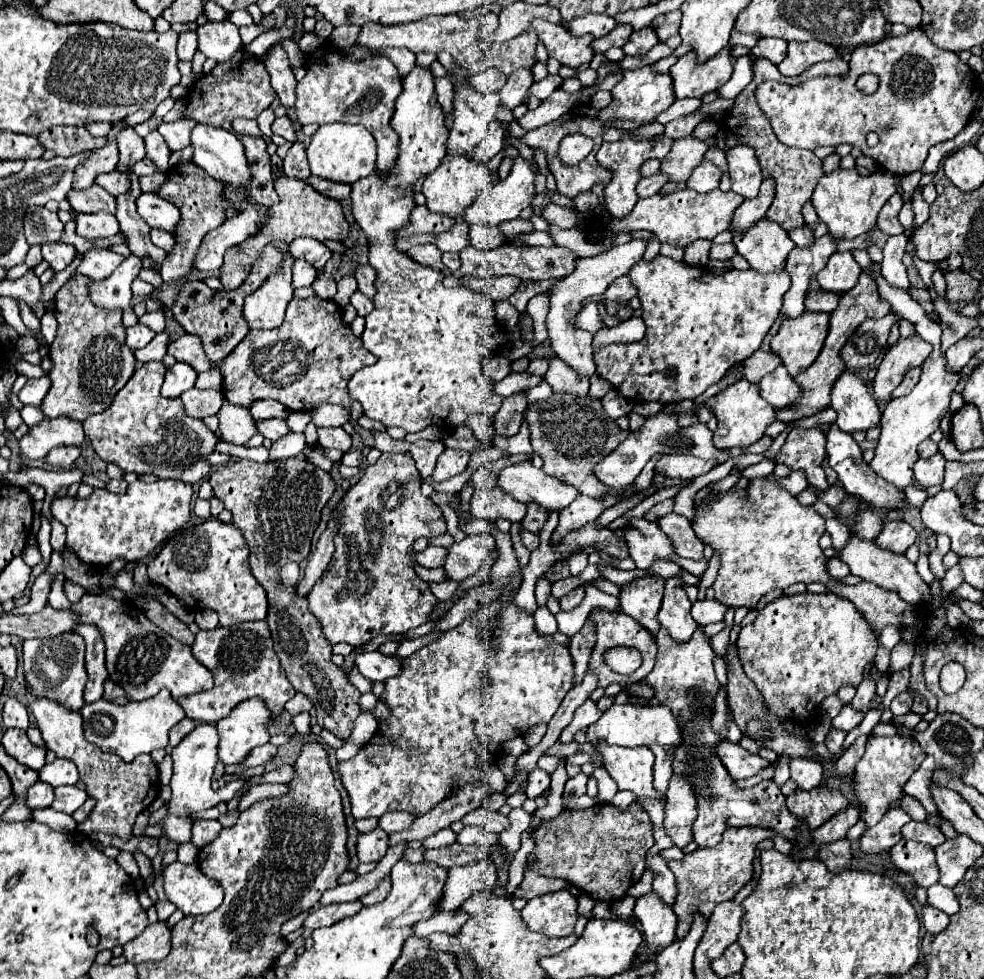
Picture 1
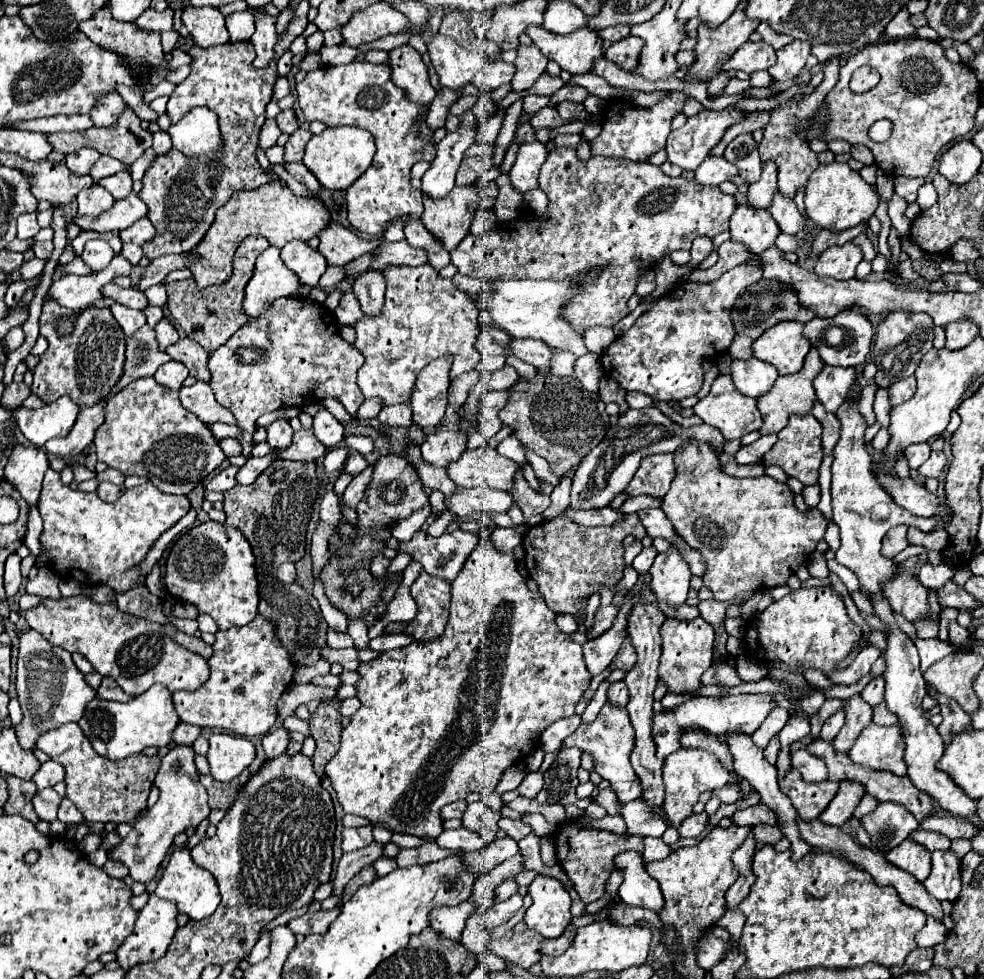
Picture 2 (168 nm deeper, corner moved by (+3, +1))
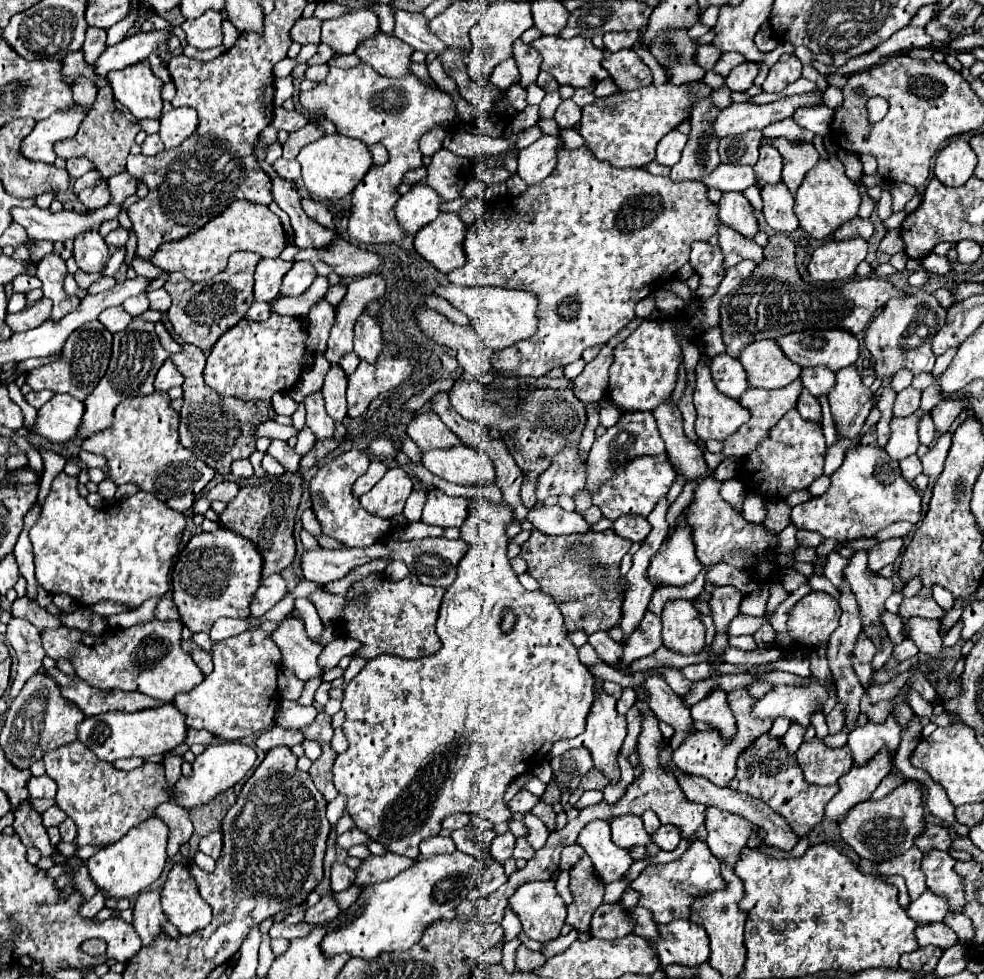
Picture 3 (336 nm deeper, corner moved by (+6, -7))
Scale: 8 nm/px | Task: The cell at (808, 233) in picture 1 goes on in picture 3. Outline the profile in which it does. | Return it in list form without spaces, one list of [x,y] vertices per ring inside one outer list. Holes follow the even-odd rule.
[[[784,182],[768,184],[762,188],[764,218],[768,226],[782,234],[792,234],[800,224],[794,212],[794,196],[788,192]]]

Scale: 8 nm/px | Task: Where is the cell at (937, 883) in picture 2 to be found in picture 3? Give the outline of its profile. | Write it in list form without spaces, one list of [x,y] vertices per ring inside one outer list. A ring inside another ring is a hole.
[[[930,888],[908,906],[908,916],[916,922],[940,922],[946,912],[946,896],[934,896]]]

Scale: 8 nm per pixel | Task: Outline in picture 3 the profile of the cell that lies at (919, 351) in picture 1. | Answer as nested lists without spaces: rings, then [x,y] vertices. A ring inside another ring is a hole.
[[[928,292],[908,294],[906,298],[892,298],[884,310],[864,330],[866,348],[872,354],[872,368],[878,380],[894,378],[896,372],[908,368],[912,374],[930,372],[934,368],[932,336],[944,326],[946,310]]]

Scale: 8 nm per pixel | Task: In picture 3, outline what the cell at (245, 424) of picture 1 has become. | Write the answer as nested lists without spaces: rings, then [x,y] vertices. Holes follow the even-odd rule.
[[[236,460],[232,464],[232,474],[238,476],[238,478],[250,478],[254,474],[250,460]]]

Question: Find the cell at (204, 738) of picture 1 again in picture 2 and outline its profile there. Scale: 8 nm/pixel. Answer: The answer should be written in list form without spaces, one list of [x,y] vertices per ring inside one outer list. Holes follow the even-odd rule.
[[[175,746],[169,750],[167,756],[163,756],[161,768],[155,777],[155,786],[159,788],[159,800],[155,806],[147,810],[145,816],[139,818],[139,822],[133,824],[131,832],[111,850],[109,860],[121,862],[129,868],[129,876],[135,882],[151,882],[163,862],[173,842],[173,838],[179,832],[185,832],[187,828],[197,828],[201,822],[209,816],[207,806],[207,792],[199,781],[195,762],[193,762],[193,748],[191,746]]]

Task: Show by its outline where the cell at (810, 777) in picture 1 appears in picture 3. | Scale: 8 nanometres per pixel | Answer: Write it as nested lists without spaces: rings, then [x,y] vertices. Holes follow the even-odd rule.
[[[818,738],[802,742],[802,746],[796,752],[796,760],[804,772],[804,778],[810,784],[820,786],[834,784],[842,774],[846,774],[852,768],[852,756],[846,746],[832,750],[826,748]]]

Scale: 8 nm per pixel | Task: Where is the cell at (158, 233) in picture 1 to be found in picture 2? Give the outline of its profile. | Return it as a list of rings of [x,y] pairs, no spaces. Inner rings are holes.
[[[147,218],[137,220],[137,224],[131,224],[125,230],[119,230],[121,242],[133,242],[133,244],[145,244],[149,240],[153,240],[153,224]]]

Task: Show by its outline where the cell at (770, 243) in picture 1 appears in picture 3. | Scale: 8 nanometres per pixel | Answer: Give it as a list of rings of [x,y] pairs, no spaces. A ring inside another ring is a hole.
[[[726,192],[722,194],[722,200],[718,202],[720,206],[720,220],[728,228],[734,228],[748,240],[754,240],[758,234],[758,218],[754,214],[754,208],[750,202],[740,194],[740,192]]]

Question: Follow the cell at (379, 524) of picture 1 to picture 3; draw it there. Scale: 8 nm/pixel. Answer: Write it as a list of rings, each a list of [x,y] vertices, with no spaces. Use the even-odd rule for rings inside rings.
[[[390,468],[386,476],[360,498],[364,510],[378,518],[394,518],[402,514],[406,498],[412,492],[412,480],[404,468]]]

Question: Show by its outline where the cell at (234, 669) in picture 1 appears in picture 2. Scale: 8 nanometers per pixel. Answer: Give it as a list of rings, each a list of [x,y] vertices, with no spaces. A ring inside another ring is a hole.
[[[257,614],[249,624],[241,626],[241,628],[229,628],[225,632],[219,630],[217,640],[213,644],[213,656],[209,658],[209,664],[211,664],[209,680],[197,692],[175,692],[173,694],[179,718],[187,724],[231,730],[231,732],[247,736],[247,738],[269,732],[277,718],[277,700],[291,684],[293,672],[295,672],[295,666],[293,666],[287,650],[281,646],[275,630],[277,630],[277,624],[273,624],[273,620],[269,620],[261,614]]]

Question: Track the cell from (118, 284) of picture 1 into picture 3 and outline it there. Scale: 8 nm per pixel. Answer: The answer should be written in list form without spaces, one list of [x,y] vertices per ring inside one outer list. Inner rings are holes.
[[[40,298],[32,306],[6,316],[6,324],[12,328],[12,332],[24,332],[28,328],[36,328],[42,322],[46,322],[52,314],[52,300]]]

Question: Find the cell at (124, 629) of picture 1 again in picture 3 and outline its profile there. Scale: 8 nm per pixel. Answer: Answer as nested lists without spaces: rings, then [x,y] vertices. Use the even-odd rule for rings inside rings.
[[[154,620],[132,628],[114,628],[96,636],[78,628],[58,626],[42,632],[42,644],[50,658],[66,658],[76,674],[98,690],[142,692],[154,700],[172,702],[180,692],[192,692],[202,680],[202,670],[194,664],[190,654],[180,648],[182,622]]]

